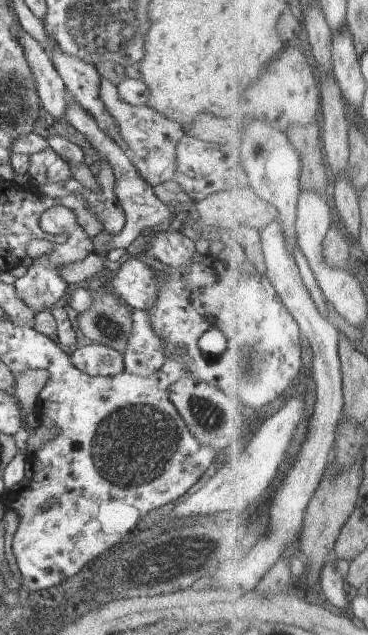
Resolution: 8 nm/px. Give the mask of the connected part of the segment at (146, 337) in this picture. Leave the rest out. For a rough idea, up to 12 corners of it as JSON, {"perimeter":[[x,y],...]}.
{"perimeter":[[143,308],[133,309],[124,371],[155,375],[169,356]]}

